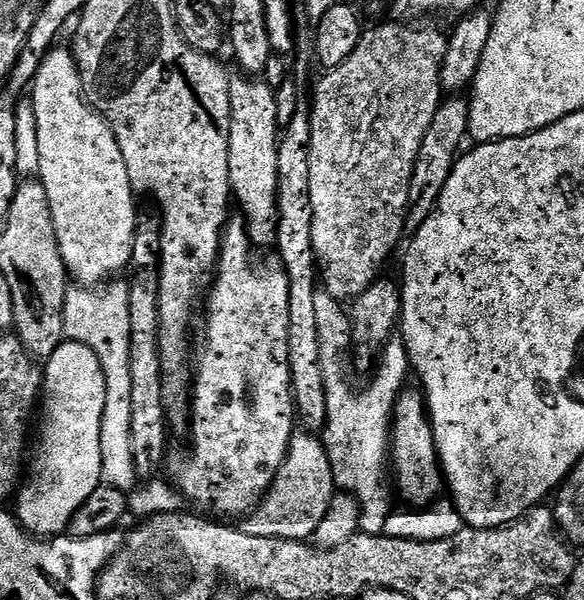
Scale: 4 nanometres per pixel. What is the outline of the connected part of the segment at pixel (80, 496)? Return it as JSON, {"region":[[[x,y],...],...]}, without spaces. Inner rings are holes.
{"region":[[[66,340],[54,351],[45,361],[44,375],[42,378],[42,394],[40,397],[40,420],[42,416],[42,441],[38,444],[38,453],[34,456],[34,465],[29,465],[28,475],[25,477],[24,483],[21,485],[18,496],[18,512],[16,511],[16,519],[27,532],[39,538],[57,538],[67,531],[72,522],[72,518],[80,510],[80,506],[84,506],[84,502],[95,490],[103,483],[104,477],[104,461],[102,459],[102,419],[104,418],[104,406],[106,405],[106,379],[104,378],[104,370],[100,366],[100,358],[90,349],[88,344],[81,344],[75,340]]]}

